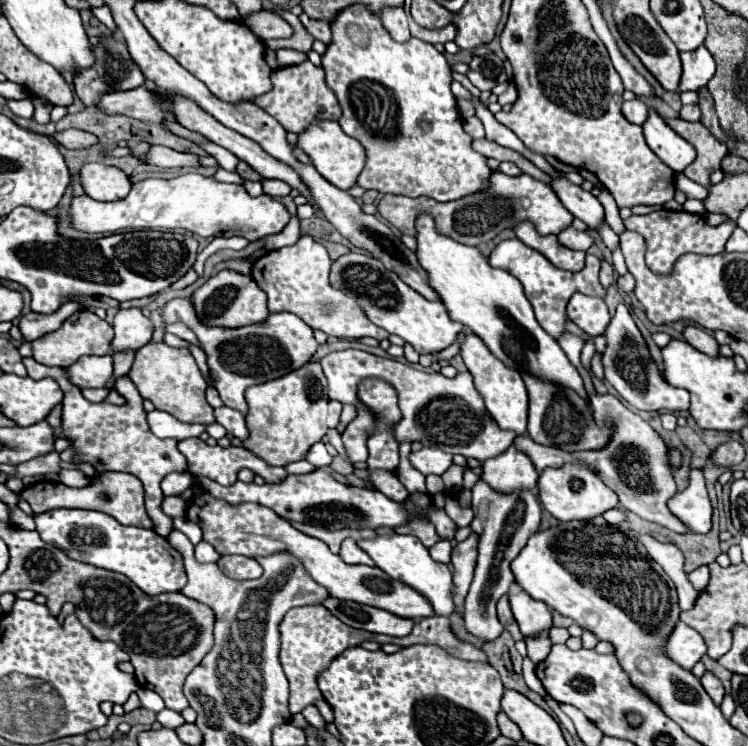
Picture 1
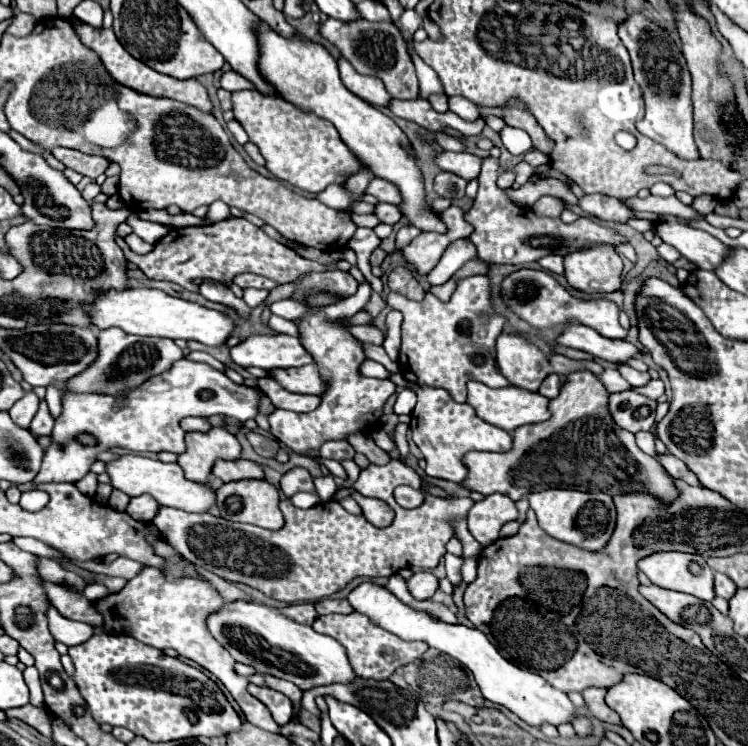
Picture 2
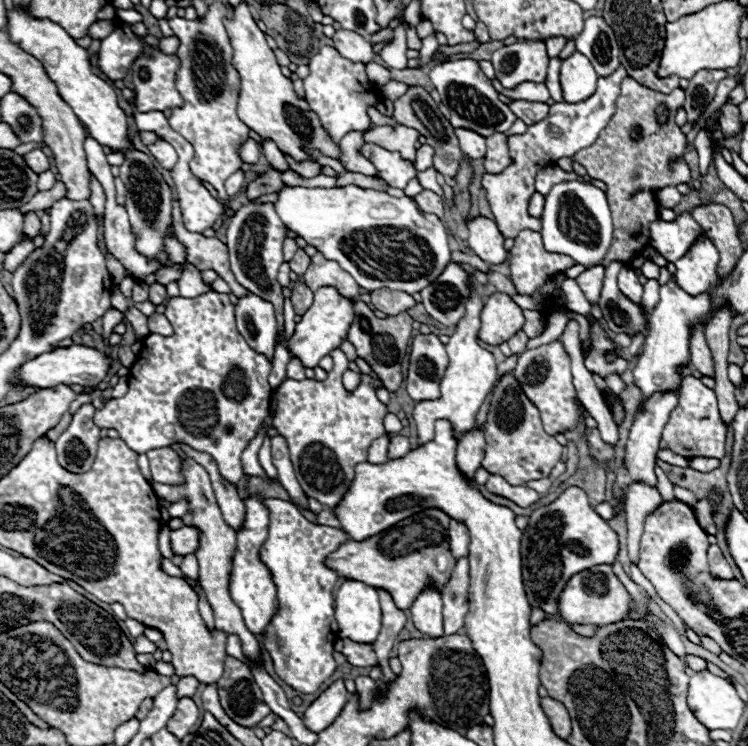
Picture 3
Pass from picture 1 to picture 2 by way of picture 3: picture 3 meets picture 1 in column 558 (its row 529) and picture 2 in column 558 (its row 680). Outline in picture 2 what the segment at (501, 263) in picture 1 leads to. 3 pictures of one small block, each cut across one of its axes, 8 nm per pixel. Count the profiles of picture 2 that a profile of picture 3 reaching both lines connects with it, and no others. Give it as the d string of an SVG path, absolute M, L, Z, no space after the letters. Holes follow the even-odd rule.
M526 268L516 270L502 282L502 296L504 296L504 302L512 308L512 312L516 312L520 318L524 318L528 324L536 328L548 328L548 326L568 324L570 320L576 320L584 326L594 328L598 334L610 340L626 340L628 336L628 332L620 326L620 320L618 320L620 310L614 302L606 298L596 298L586 302L578 300L570 296L568 290L564 290L548 272L526 270Z

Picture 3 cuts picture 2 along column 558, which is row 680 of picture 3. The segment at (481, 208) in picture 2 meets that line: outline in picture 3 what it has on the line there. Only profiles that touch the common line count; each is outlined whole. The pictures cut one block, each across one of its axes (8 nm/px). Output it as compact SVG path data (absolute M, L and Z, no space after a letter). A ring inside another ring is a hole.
M226 656L224 660L224 674L218 680L218 694L226 714L240 726L254 728L264 716L270 714L250 668L232 656Z

